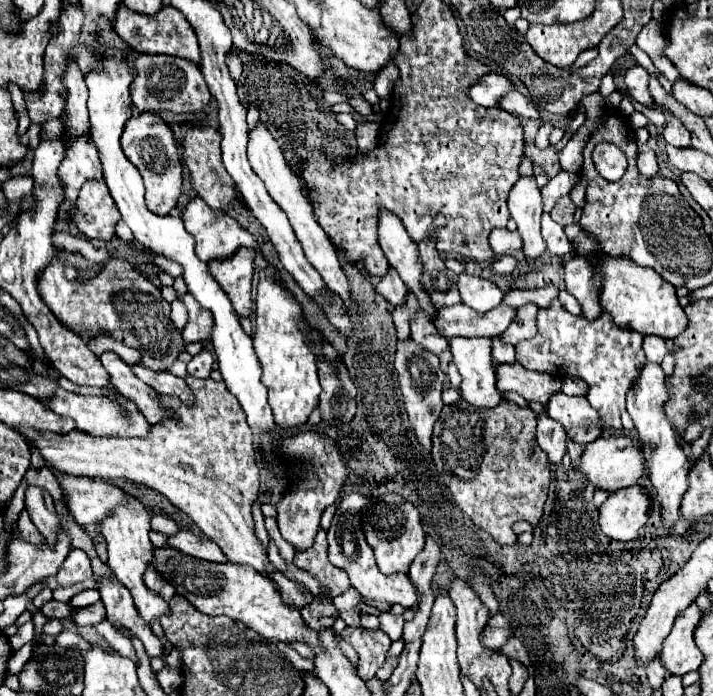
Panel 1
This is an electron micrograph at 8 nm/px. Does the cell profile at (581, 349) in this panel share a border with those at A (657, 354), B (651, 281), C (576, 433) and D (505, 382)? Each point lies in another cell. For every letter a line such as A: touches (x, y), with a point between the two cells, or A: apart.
A: touches (642, 349)
B: touches (623, 327)
C: touches (598, 413)
D: touches (537, 371)

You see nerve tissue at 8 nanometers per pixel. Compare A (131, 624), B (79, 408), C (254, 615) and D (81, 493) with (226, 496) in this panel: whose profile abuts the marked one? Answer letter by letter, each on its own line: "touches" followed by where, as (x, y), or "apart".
A: apart
B: touches (113, 436)
C: touches (250, 567)
D: touches (88, 477)

